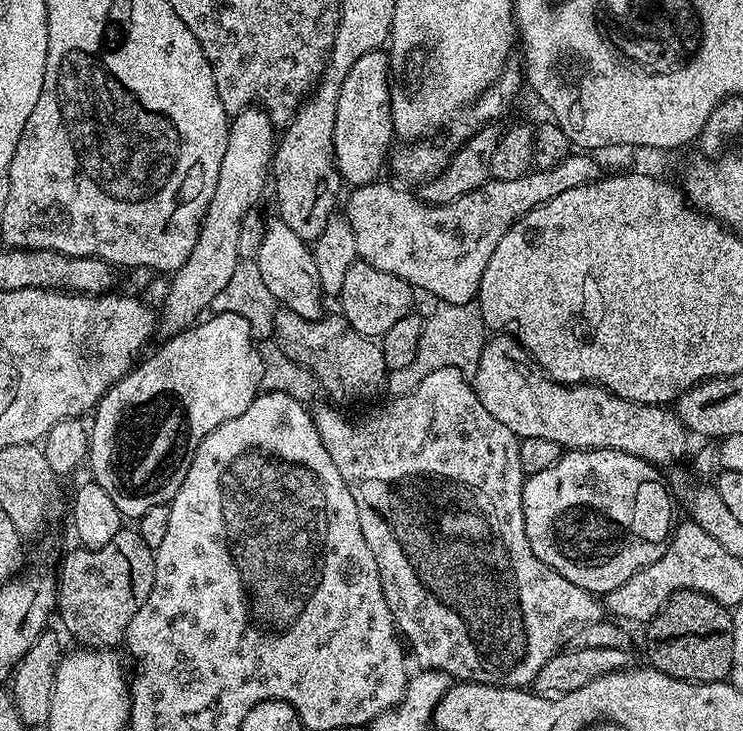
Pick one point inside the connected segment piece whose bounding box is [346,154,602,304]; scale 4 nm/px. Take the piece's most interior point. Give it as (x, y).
(442, 248)

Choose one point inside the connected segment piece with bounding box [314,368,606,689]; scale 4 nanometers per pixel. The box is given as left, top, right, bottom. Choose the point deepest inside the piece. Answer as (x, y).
(437, 480)

